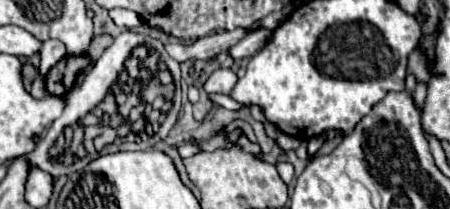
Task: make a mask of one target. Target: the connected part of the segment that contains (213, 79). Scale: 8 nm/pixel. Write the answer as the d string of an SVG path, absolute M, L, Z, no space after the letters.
M217 69L205 83L207 93L223 93L229 95L233 91L233 85L237 85L237 75L233 69Z

